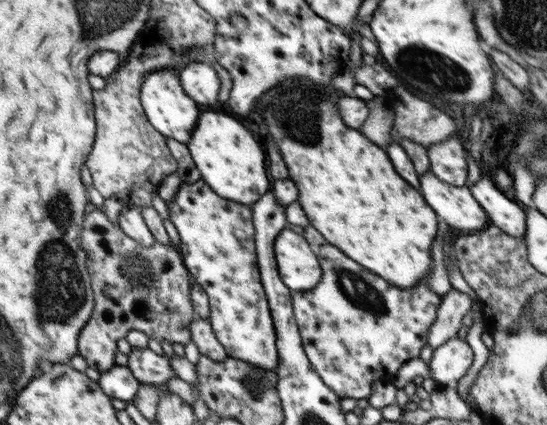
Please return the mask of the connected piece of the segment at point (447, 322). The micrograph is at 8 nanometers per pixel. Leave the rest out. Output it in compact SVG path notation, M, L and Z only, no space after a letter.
M452 288L441 300L436 320L428 333L428 345L434 350L447 340L457 336L463 325L463 317L472 311L472 299L465 293Z

